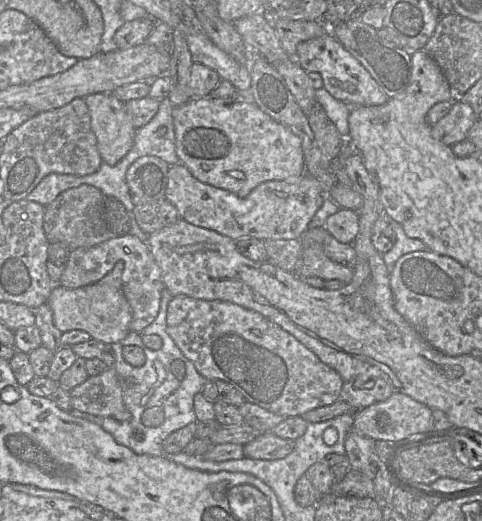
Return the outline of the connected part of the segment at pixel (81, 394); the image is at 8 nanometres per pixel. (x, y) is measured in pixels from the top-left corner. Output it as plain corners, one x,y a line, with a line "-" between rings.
113,367
99,375
89,376
69,393
72,407
81,412
118,421
131,419
123,401
121,380

